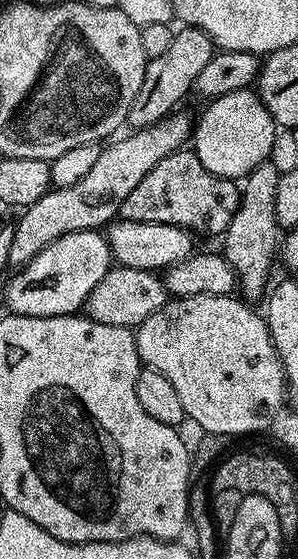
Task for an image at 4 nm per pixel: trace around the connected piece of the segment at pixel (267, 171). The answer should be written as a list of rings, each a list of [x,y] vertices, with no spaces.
[[[271,158],[264,160],[248,176],[242,177],[237,214],[233,214],[233,222],[229,222],[227,231],[221,236],[224,244],[221,255],[233,266],[237,284],[251,284],[251,288],[259,288],[262,281],[270,279],[271,263],[277,260],[277,245],[281,240],[276,209],[281,168],[273,161]]]

